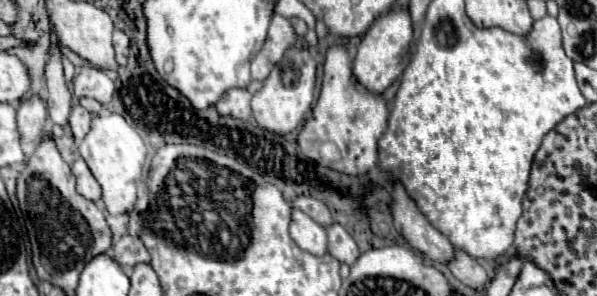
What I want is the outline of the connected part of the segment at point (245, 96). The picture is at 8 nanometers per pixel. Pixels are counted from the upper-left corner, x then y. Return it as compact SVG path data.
M232 88L228 90L216 104L216 110L222 116L232 116L232 118L240 118L240 120L248 120L250 118L250 98L252 94L246 88Z

